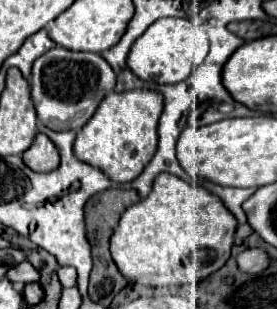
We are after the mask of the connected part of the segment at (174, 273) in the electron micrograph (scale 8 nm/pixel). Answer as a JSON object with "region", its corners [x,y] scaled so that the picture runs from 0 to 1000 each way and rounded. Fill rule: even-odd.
{"region":[[[617,560],[560,579],[531,644],[473,663],[401,767],[401,832],[466,909],[545,929],[718,916],[812,858],[834,825],[856,709],[762,618]]]}

